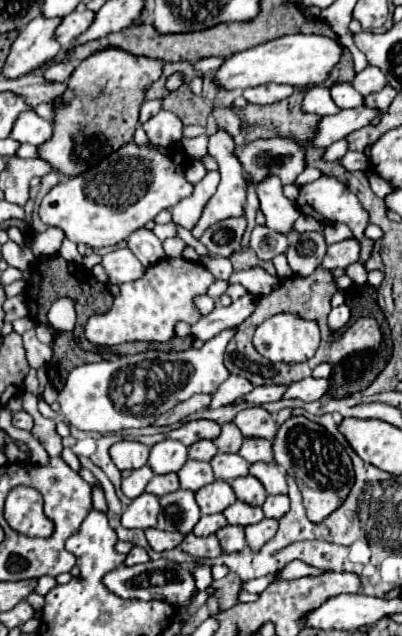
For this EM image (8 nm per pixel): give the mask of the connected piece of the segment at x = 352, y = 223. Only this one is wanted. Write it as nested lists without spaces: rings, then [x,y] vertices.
[[[323,174],[319,180],[311,182],[311,184],[305,184],[299,192],[299,198],[295,200],[295,204],[299,206],[299,210],[323,224],[345,224],[351,228],[353,236],[359,240],[361,244],[361,254],[359,254],[359,264],[367,264],[369,258],[371,258],[371,252],[373,252],[373,246],[375,242],[371,238],[365,236],[365,228],[369,224],[369,212],[361,206],[361,202],[355,198],[355,194],[337,178],[333,176],[327,176]]]

